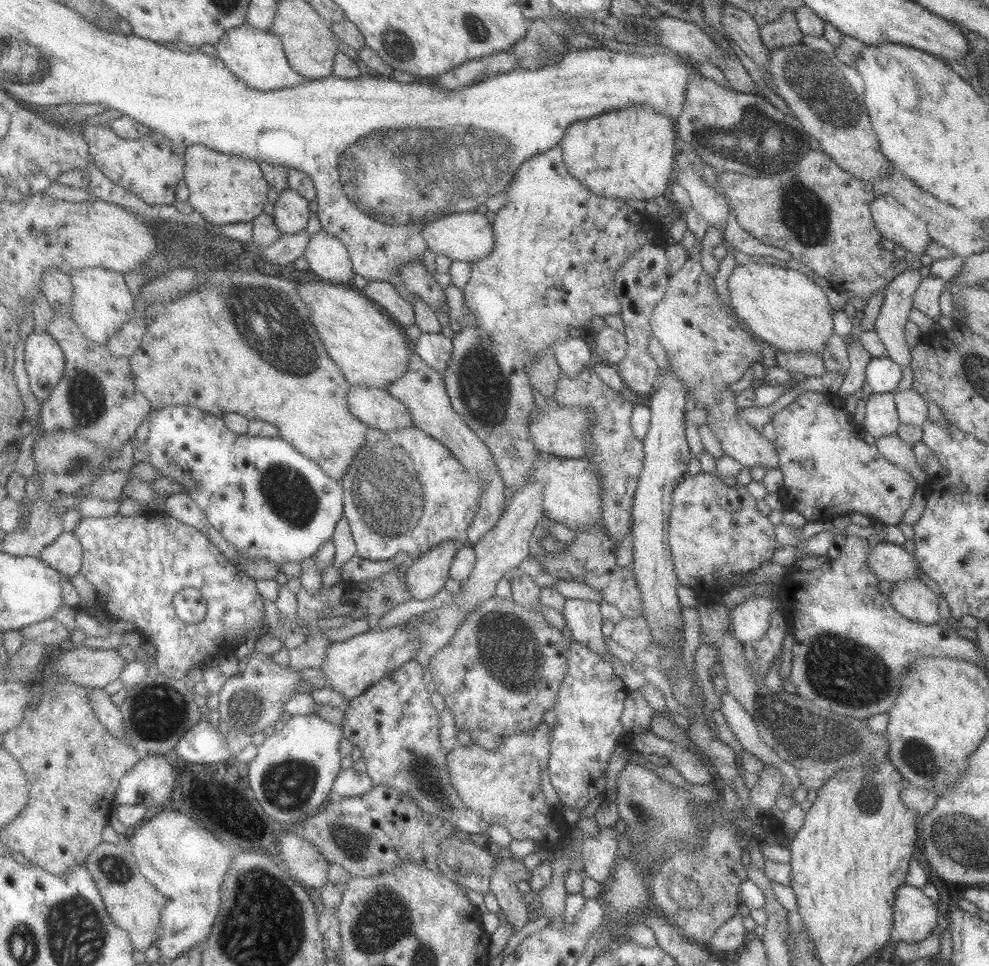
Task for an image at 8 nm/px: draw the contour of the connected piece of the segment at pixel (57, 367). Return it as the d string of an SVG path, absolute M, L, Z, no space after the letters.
M46 330L32 333L26 341L26 368L30 385L43 407L64 380L67 354L58 339Z

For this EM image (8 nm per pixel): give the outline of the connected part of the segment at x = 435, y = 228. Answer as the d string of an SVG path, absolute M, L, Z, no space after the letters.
M479 210L460 211L460 213L449 214L446 218L435 219L424 227L424 236L428 238L431 249L437 254L445 254L455 261L460 260L474 264L480 259L492 256L496 250L496 228L494 222L480 214Z

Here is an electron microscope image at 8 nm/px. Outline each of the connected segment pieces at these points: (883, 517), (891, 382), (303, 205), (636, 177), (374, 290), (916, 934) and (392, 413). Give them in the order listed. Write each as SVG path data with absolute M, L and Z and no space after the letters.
M807 391L798 396L771 420L776 431L775 448L779 455L779 470L784 475L783 501L789 510L798 511L807 521L822 521L860 512L878 518L885 524L898 524L904 512L912 506L918 482L907 472L889 462L876 445L858 438L851 402L838 394Z
M872 357L866 368L866 384L873 393L895 393L903 368L890 357Z
M292 188L286 189L275 204L275 217L278 226L284 233L298 234L306 231L310 216L312 216L310 206L312 206L310 200L300 192Z
M638 105L576 122L561 144L571 173L595 194L647 202L669 194L676 171L676 137L666 114Z
M371 281L361 291L405 328L417 324L417 310L414 302L410 301L394 283Z
M907 883L896 890L893 905L893 932L898 934L899 941L919 942L932 933L938 922L938 910L935 903L936 901L924 894L921 886L916 887Z
M352 385L348 403L352 415L372 429L391 434L415 426L410 408L402 400L395 398L387 388Z

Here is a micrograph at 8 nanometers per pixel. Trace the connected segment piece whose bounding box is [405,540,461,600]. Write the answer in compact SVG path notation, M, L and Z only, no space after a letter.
M444 542L415 561L405 574L415 599L433 599L440 590L445 590L448 580L452 577L453 562L460 548L460 542Z

